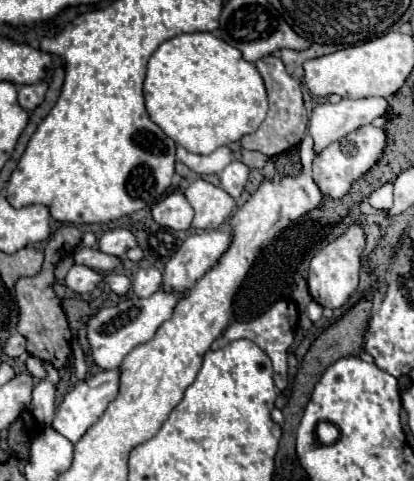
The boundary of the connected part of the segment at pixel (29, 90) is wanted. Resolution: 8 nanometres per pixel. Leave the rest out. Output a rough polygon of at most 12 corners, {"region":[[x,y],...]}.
{"region":[[47,83],[17,85],[19,103],[33,111],[43,103]]}

